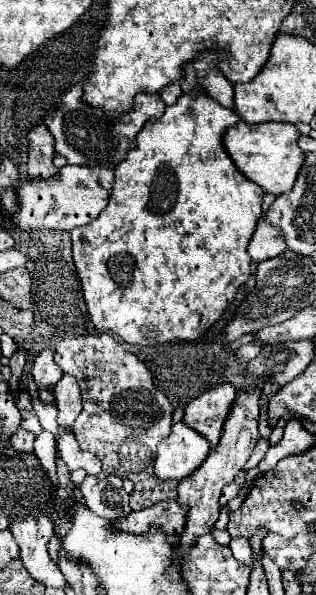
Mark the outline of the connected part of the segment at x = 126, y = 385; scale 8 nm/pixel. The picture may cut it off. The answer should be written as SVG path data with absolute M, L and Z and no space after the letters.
M111 334L61 338L55 346L55 364L65 374L71 374L81 388L83 412L71 426L71 432L83 450L93 452L103 462L105 474L129 478L135 484L131 508L141 510L175 498L177 482L159 482L153 474L155 450L171 430L175 408L167 396L155 388L147 366L133 352L127 352Z

